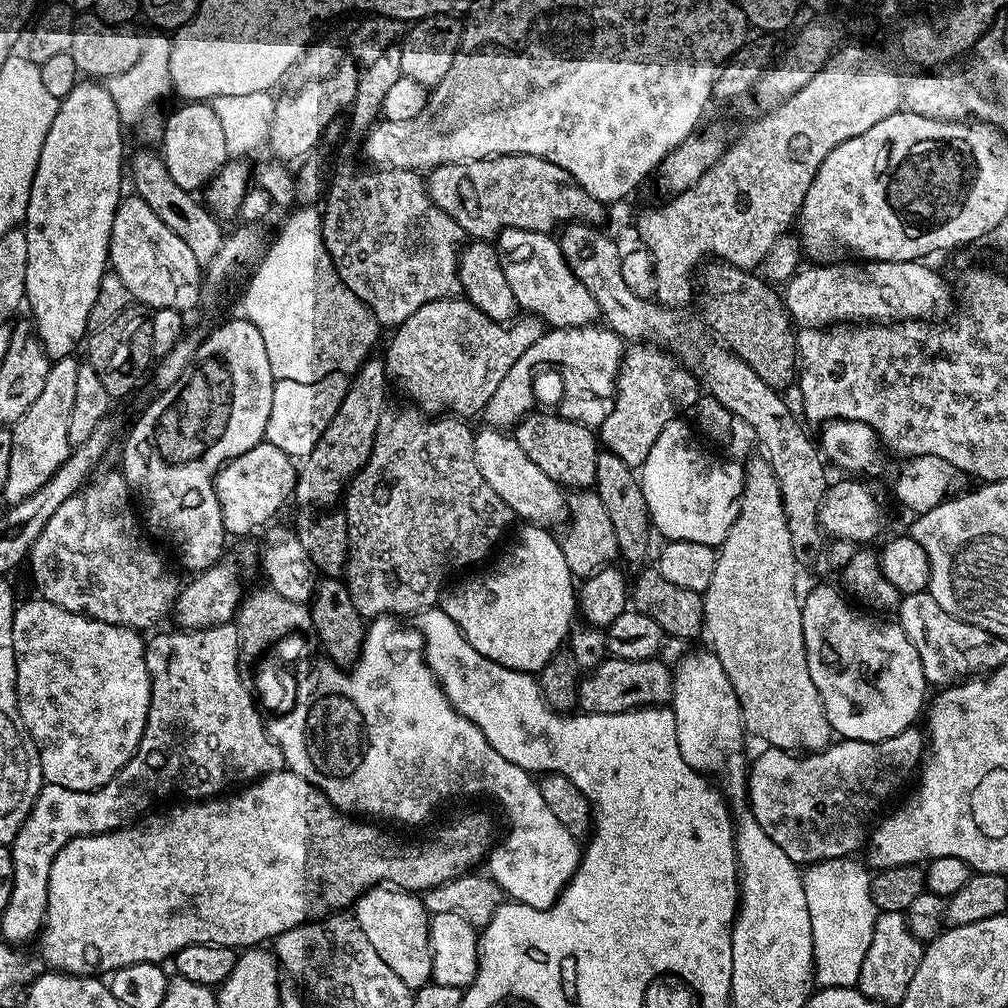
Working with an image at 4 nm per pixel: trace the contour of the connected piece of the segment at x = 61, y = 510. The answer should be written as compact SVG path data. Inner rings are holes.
M116 470L116 472L108 472L105 474L105 476L100 476L97 478L96 481L93 479L91 483L89 483L86 487L83 487L79 492L76 493L76 495L71 496L70 498L66 498L66 502L62 502L62 506L58 506L58 510L54 510L54 518L50 518L50 522L46 522L46 530L42 530L42 534L38 534L38 542L34 542L34 546L32 547L31 552L28 553L28 559L26 561L27 567L32 567L32 580L34 583L36 583L36 588L41 597L45 600L49 600L50 602L54 602L54 606L58 606L62 610L70 610L71 612L76 612L80 616L89 616L91 620L101 620L102 622L110 622L111 624L124 624L128 628L134 628L137 630L145 630L144 628L152 628L155 629L157 625L156 623L159 622L159 620L164 620L167 618L169 619L170 613L175 609L176 606L176 600L180 597L180 589L182 587L182 580L179 580L178 577L175 576L174 573L171 572L170 569L168 569L168 564L166 561L163 560L162 557L159 556L158 553L156 553L156 548L154 545L151 544L150 541L148 541L148 536L146 533L144 533L145 525L142 523L140 525L140 520L138 517L136 517L136 512L134 509L132 509L132 500L134 504L134 496L133 493L130 491L128 487L128 483L124 481L124 474L123 471Z

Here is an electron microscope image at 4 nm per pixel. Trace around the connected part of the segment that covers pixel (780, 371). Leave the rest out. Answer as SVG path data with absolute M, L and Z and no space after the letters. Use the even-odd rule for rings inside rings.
M705 263L698 276L699 291L700 288L704 291L700 296L700 316L731 351L753 368L766 386L785 390L791 384L793 387L798 376L797 333L781 293L777 289L775 292L767 279L757 276L732 264Z

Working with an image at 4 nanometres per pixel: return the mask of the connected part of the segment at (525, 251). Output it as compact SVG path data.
M506 228L494 243L502 262L502 274L506 274L506 282L510 290L514 290L517 305L525 313L539 316L552 328L582 328L595 325L601 319L594 294L590 294L572 273L559 243L549 233Z

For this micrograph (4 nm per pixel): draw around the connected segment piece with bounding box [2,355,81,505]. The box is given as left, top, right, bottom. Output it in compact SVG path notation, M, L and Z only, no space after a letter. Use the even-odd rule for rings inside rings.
M75 355L51 361L42 394L38 394L38 399L31 404L30 410L26 410L26 414L22 414L17 424L11 425L14 450L10 450L10 475L6 477L6 486L2 489L2 496L8 499L9 505L32 496L34 490L45 484L72 453L70 414L74 407L80 363Z

